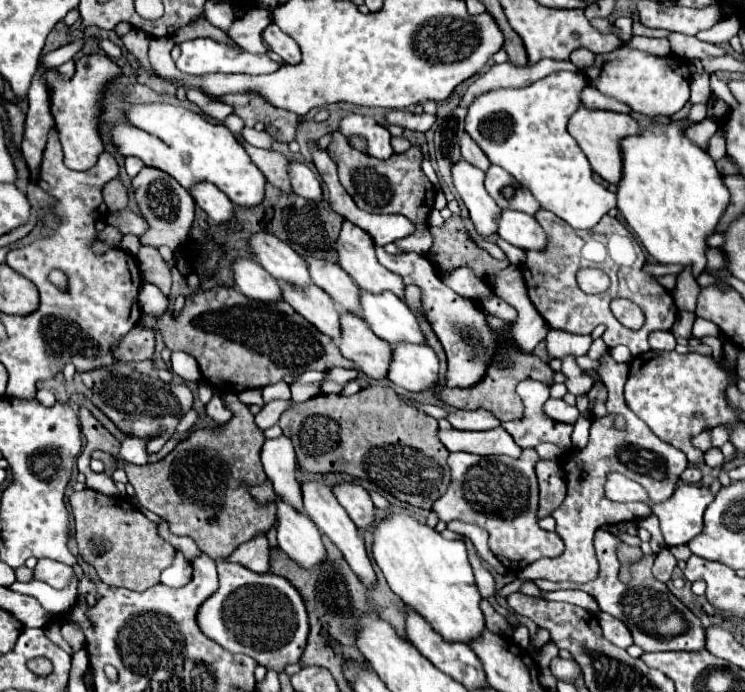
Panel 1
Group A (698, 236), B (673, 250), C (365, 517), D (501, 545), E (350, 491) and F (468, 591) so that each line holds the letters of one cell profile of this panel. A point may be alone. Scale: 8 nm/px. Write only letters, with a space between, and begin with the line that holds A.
A B
C E
D
F

